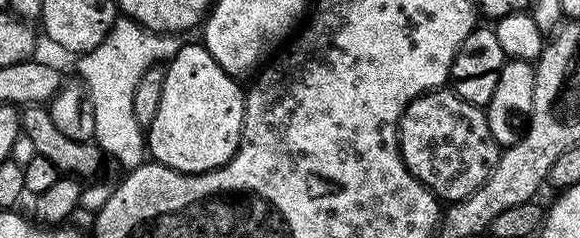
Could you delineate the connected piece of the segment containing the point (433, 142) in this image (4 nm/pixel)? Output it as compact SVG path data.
M445 88L426 92L410 102L404 114L401 115L399 145L401 159L405 161L405 166L441 200L446 200L445 198L464 200L474 194L489 181L490 174L497 167L499 157L499 147L489 131L486 111L482 107L472 106L470 102L464 102L458 94Z

